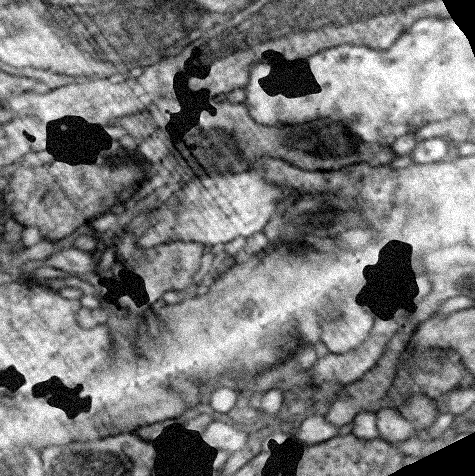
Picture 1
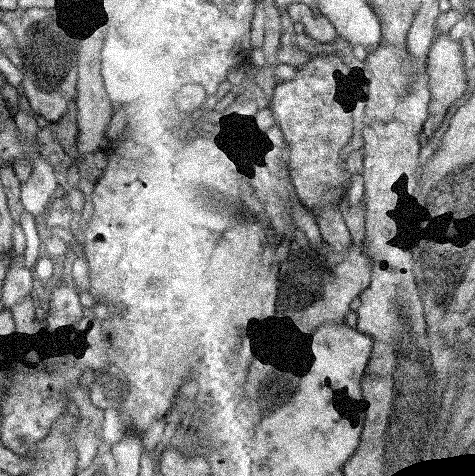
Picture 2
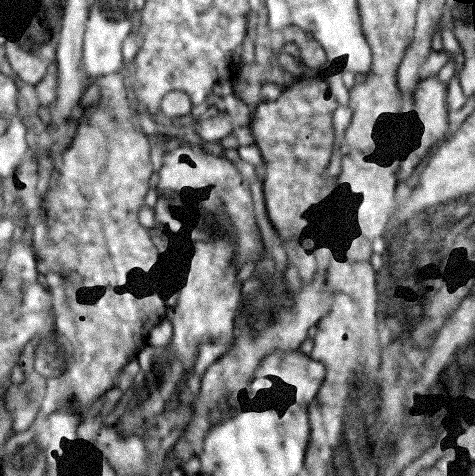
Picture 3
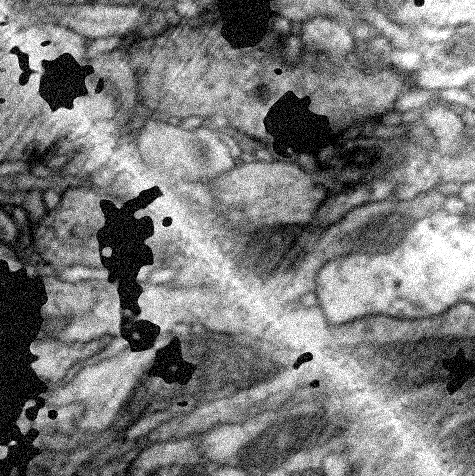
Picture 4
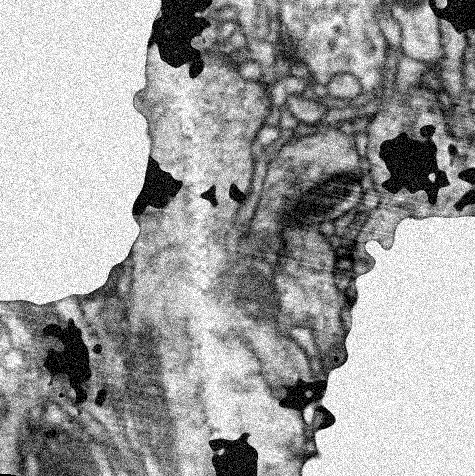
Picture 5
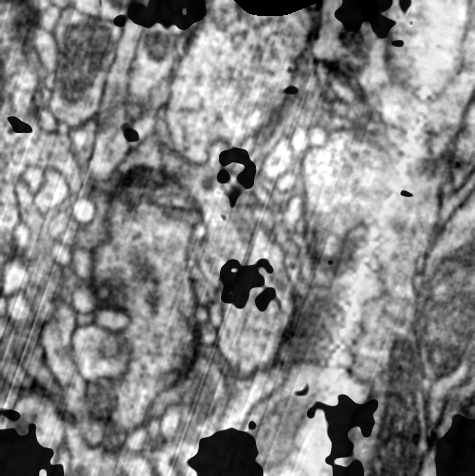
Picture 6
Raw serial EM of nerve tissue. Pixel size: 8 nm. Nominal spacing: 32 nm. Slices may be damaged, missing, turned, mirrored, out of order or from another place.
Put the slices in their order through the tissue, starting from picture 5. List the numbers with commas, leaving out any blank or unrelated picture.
5, 3, 2, 4, 1, 6

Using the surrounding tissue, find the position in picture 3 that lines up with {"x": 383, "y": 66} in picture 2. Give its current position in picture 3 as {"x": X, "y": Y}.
{"x": 369, "y": 97}

